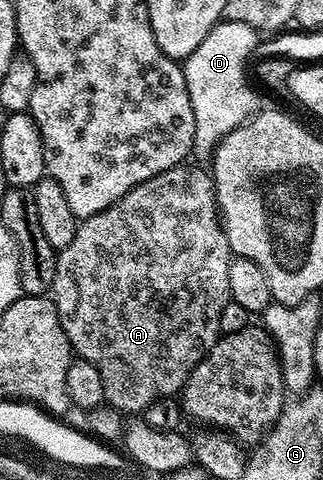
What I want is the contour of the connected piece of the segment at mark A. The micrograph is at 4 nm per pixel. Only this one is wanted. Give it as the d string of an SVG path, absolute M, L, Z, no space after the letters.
M183 162L172 170L164 170L148 178L148 182L140 182L140 186L128 190L124 198L108 206L108 210L100 210L100 214L92 214L81 221L76 230L76 238L72 238L68 246L60 249L57 258L52 299L58 311L60 326L64 326L64 334L68 338L73 355L96 366L96 370L100 373L100 382L104 382L106 404L123 414L129 412L142 414L148 406L152 406L152 402L177 397L194 367L208 355L214 343L218 341L220 310L224 310L224 306L231 299L228 290L228 266L232 253L218 215L218 203L214 200L213 175L207 169L205 172L202 168L193 168L190 162Z

